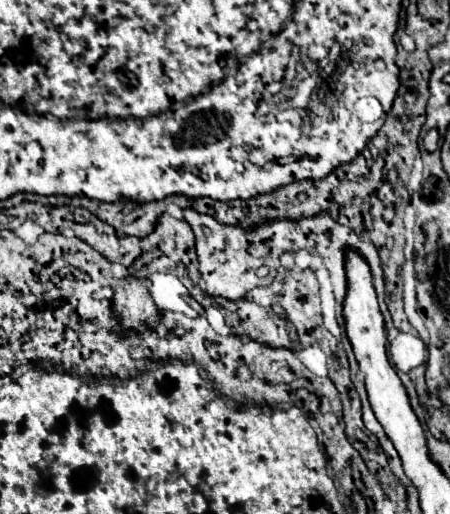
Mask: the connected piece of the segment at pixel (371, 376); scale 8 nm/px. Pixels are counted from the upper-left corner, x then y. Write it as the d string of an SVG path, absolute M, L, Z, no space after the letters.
M357 252L347 254L347 280L349 280L349 288L347 288L343 316L347 322L347 334L353 344L359 368L365 374L365 386L367 386L367 394L369 394L373 412L375 412L377 420L381 422L381 426L385 428L387 436L397 446L397 452L401 458L429 458L423 428L411 410L407 392L401 384L395 368L389 364L387 350L385 350L385 344L387 344L385 324L383 324L383 316L379 312L375 290L373 290L371 272L369 272L367 262Z

